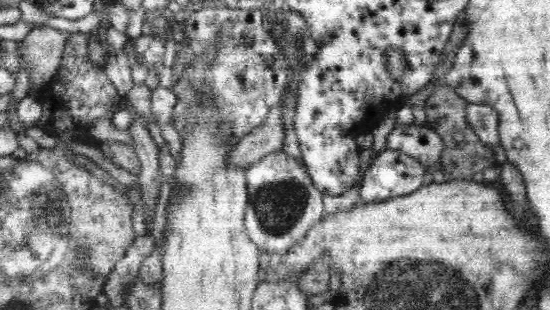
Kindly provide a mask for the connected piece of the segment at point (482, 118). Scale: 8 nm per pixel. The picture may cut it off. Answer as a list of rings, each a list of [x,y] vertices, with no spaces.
[[[469,103],[466,106],[467,122],[478,138],[490,147],[500,143],[499,115],[490,105]]]

